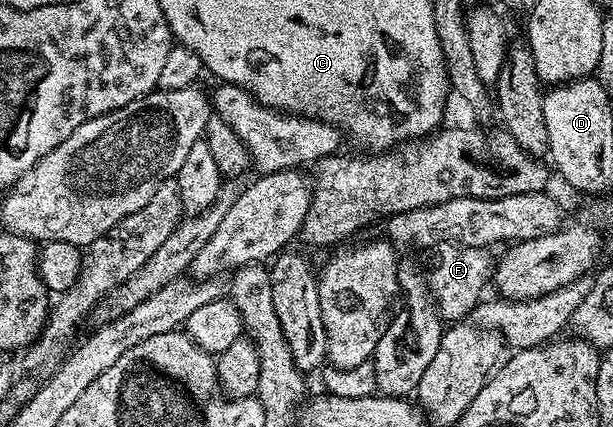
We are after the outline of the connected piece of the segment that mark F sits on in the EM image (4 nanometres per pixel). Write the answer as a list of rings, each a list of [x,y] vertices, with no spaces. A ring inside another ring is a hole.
[[[447,243],[437,246],[429,254],[431,255],[430,269],[428,265],[424,276],[434,308],[437,309],[438,316],[443,322],[458,323],[469,318],[479,301],[483,300],[482,288],[488,285],[492,277],[492,261],[490,265],[490,257],[486,253],[489,252],[477,245]]]

